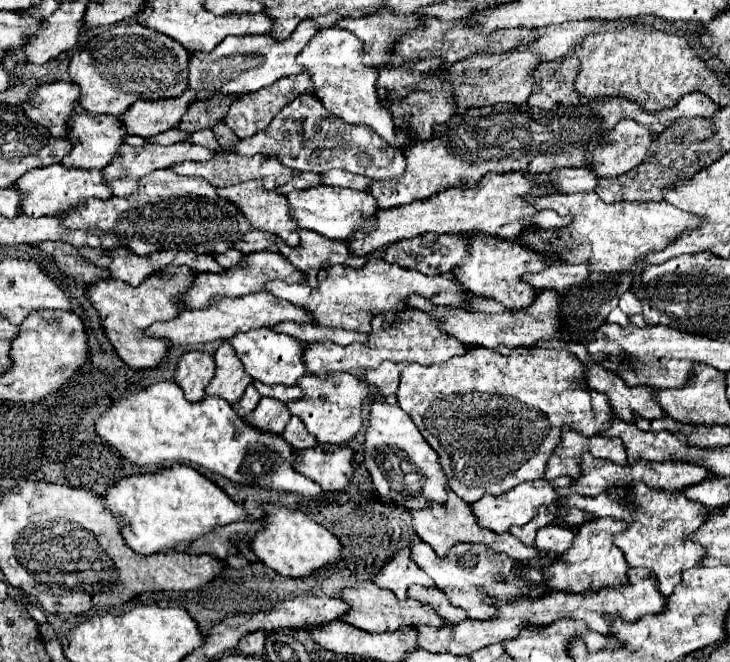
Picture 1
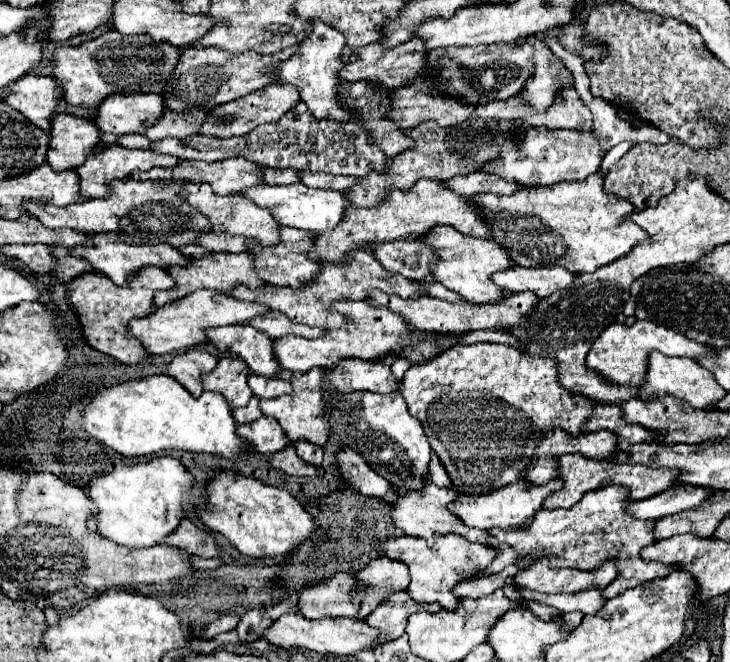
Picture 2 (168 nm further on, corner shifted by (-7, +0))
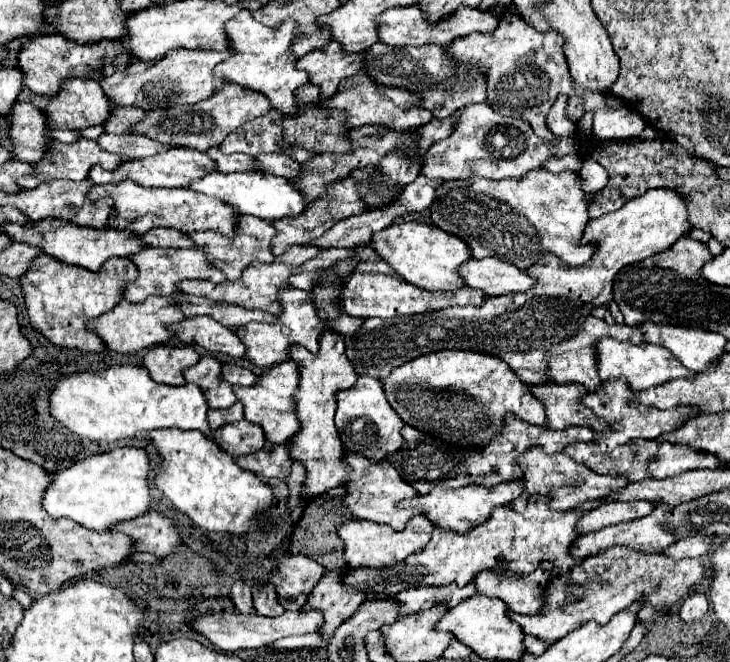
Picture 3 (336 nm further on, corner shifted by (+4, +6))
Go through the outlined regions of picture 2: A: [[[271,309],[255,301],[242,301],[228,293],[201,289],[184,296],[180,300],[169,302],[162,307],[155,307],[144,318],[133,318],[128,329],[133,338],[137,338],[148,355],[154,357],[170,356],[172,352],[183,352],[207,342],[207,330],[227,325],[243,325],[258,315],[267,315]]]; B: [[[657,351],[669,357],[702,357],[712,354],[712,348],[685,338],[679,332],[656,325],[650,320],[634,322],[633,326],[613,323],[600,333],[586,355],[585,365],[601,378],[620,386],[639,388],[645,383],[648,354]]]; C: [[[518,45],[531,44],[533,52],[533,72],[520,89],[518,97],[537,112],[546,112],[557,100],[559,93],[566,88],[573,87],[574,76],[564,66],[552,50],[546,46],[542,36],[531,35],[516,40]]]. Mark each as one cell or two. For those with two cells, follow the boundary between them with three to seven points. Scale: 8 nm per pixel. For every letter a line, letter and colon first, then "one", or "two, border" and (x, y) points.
A: one
B: one
C: one

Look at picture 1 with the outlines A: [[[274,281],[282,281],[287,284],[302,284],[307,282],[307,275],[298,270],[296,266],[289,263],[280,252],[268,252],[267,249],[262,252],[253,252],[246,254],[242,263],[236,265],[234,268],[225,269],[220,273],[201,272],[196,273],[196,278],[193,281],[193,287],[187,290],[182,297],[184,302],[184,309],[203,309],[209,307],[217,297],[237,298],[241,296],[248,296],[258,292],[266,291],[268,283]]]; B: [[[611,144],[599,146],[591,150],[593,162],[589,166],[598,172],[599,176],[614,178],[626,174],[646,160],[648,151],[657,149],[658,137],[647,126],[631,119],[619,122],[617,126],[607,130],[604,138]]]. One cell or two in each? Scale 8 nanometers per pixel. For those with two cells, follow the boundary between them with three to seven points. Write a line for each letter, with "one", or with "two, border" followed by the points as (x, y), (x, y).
A: one
B: one

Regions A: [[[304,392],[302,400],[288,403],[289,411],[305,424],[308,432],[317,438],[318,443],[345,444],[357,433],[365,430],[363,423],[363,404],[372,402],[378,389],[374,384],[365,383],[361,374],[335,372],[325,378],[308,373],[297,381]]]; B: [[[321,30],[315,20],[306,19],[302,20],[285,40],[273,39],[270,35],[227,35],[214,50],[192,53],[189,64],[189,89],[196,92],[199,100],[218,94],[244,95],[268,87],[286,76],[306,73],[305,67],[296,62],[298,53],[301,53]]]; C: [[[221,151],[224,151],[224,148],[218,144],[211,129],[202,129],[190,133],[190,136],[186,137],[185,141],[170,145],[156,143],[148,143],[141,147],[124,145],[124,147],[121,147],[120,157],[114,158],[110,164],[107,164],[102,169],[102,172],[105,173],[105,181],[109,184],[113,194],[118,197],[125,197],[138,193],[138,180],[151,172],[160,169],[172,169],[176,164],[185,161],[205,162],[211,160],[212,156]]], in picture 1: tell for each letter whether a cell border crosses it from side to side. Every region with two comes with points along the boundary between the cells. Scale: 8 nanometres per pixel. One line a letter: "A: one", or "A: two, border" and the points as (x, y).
A: one
B: one
C: two, border (183, 142), (199, 143), (215, 153)

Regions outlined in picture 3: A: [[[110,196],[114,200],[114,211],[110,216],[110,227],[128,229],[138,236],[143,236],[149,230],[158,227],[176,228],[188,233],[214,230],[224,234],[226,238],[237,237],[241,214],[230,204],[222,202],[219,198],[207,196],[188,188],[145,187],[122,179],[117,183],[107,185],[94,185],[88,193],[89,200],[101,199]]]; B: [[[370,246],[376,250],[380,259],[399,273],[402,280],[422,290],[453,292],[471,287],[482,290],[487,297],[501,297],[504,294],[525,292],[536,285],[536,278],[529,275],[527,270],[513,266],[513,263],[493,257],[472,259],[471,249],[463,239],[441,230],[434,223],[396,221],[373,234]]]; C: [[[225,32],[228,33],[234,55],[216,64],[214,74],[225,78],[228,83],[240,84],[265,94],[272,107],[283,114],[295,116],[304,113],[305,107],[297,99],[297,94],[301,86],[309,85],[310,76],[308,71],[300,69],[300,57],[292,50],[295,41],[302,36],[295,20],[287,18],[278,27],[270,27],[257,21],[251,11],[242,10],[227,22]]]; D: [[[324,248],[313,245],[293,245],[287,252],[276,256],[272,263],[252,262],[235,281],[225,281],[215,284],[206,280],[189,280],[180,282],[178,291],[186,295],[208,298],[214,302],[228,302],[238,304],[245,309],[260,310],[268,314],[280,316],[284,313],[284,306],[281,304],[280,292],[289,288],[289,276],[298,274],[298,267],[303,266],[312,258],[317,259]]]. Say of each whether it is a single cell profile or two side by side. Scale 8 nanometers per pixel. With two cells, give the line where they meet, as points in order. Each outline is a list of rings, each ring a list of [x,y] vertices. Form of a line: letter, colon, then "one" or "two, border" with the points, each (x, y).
A: one
B: two, border (472, 259), (466, 261), (459, 268), (459, 274), (464, 279), (466, 286)
C: one
D: one

